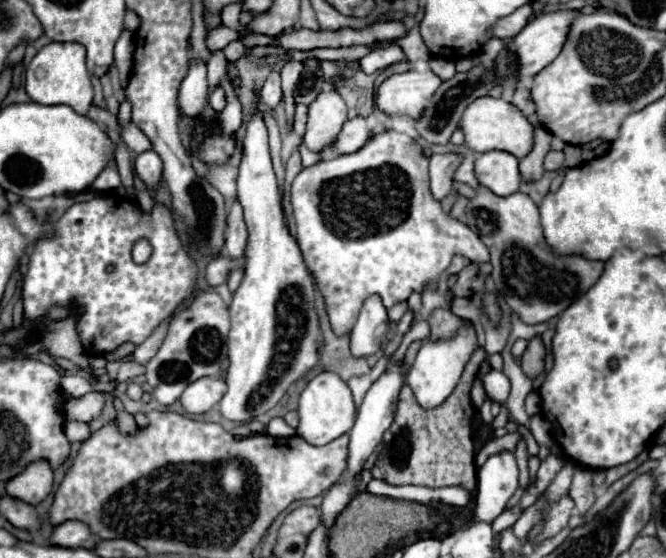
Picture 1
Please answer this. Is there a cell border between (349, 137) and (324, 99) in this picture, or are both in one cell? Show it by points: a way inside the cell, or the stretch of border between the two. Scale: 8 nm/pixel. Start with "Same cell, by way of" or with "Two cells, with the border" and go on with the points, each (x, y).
Two cells, with the border (327, 151), (337, 140), (343, 125), (348, 119)

